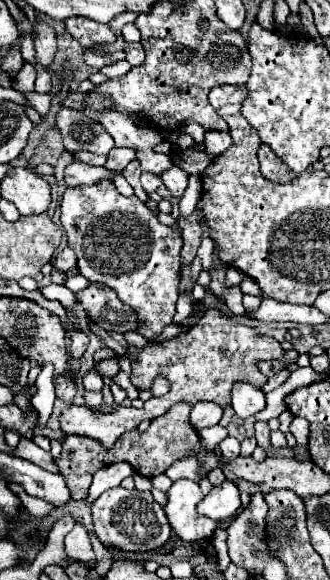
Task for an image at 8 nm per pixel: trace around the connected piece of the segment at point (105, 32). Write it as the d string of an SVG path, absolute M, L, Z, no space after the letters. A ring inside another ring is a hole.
M70 17L70 19L66 19L64 23L66 23L68 33L70 33L72 37L76 37L82 47L94 45L94 43L114 43L114 41L116 41L114 33L112 33L110 27L104 25L104 23L90 21L90 19L86 19L86 17Z

